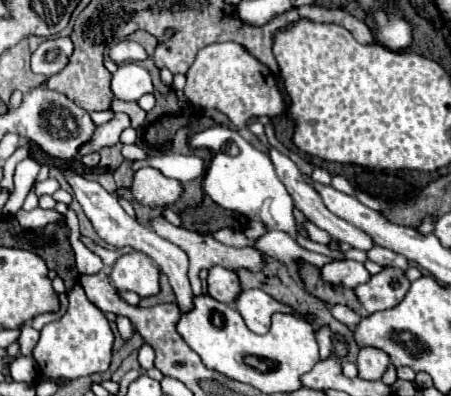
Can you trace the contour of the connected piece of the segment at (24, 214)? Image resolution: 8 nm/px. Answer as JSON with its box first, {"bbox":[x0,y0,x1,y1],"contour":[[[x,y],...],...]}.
{"bbox":[16,209,60,229],"contour":[[[20,209],[18,213],[16,213],[16,219],[18,219],[18,223],[24,227],[24,229],[40,229],[40,227],[44,227],[44,225],[48,225],[48,223],[56,223],[56,219],[58,219],[60,215],[54,211],[54,209],[50,209],[50,211],[46,211],[46,209],[34,209],[34,211],[24,211],[24,209]]]}

